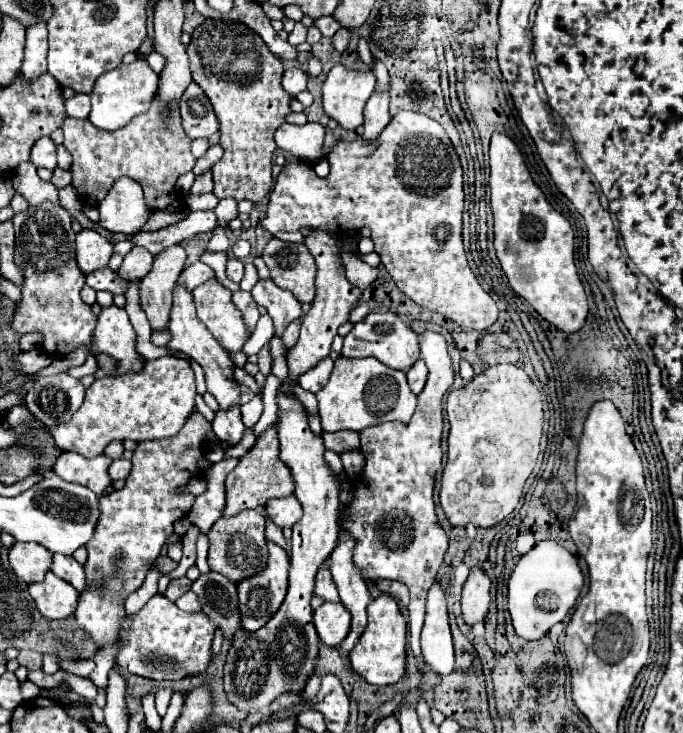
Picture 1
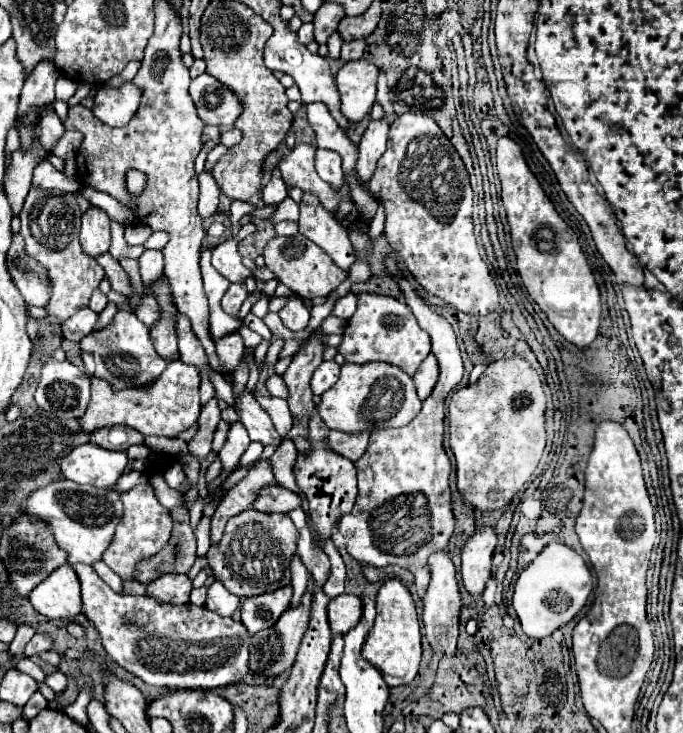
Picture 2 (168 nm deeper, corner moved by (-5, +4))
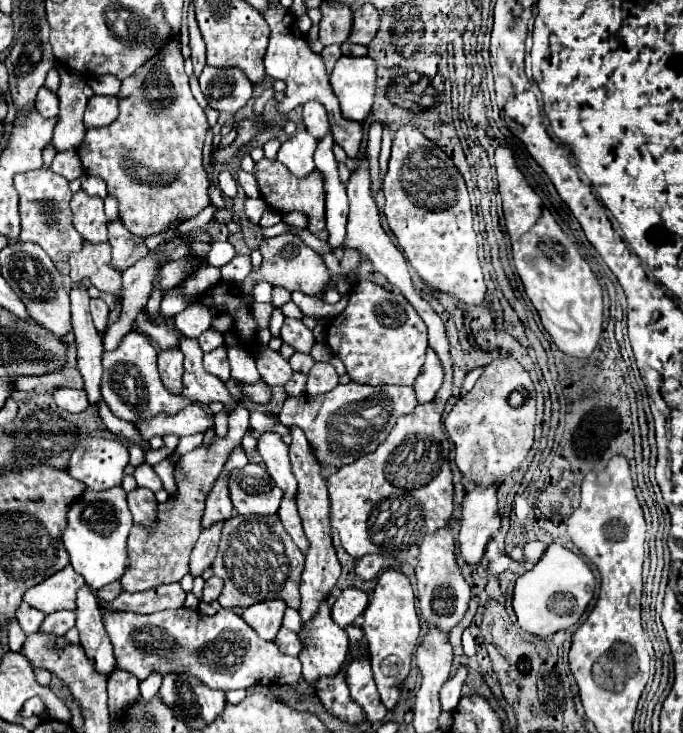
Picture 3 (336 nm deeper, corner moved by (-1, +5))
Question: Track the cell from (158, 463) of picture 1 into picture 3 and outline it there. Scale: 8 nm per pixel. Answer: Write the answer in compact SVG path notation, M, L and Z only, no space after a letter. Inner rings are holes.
M144 487L128 492L128 506L134 518L136 526L144 526L150 534L156 530L156 518L158 518L158 502L154 493Z

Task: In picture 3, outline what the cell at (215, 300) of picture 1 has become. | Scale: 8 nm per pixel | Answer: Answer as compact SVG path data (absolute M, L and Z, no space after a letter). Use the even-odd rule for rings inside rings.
M224 344L212 350L210 354L204 354L204 368L224 382L230 378L230 364L228 364L228 354L226 354Z

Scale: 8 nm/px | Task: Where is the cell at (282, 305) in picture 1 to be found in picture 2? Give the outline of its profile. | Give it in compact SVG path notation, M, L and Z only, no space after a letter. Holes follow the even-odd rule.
M288 297L288 303L280 309L278 315L290 331L304 331L308 325L308 319L310 319L308 307L296 297Z

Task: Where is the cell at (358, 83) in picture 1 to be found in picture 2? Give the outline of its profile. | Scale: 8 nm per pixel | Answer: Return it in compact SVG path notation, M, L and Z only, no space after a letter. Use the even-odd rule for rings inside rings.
M364 59L348 61L340 67L336 83L342 97L342 115L348 121L358 123L370 113L376 101L376 79L378 67Z

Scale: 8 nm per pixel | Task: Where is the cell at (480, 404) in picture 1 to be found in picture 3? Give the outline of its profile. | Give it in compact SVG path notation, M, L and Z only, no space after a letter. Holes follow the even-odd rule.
M514 358L486 366L474 388L456 400L446 416L446 432L456 446L456 466L472 484L492 486L522 466L536 430L536 390L530 374Z

